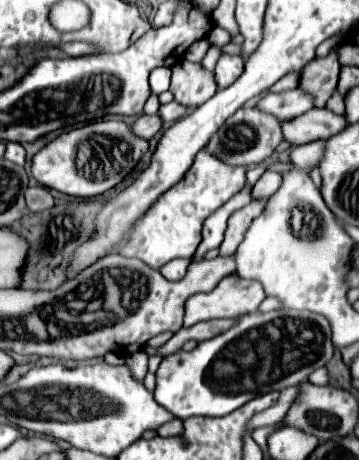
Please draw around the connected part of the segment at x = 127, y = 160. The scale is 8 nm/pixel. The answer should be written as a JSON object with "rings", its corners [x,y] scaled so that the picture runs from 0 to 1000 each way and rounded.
{"rings":[[[343,261],[259,265],[231,278],[175,287],[92,339],[92,387],[131,409],[187,426],[253,430],[326,404],[415,326],[415,309],[365,291],[365,270]]]}

